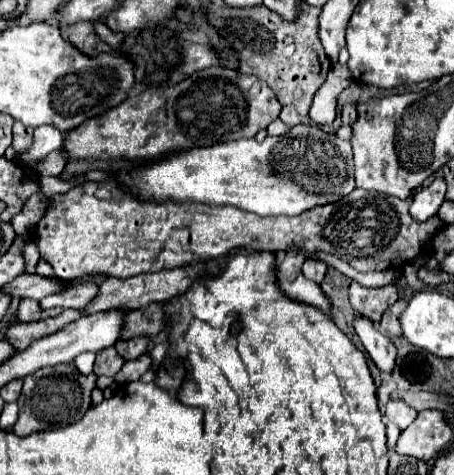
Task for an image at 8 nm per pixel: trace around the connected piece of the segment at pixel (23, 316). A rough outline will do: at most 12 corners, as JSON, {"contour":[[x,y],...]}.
{"contour":[[23,298],[17,318],[35,322],[57,316],[61,308],[43,310],[37,300]]}

